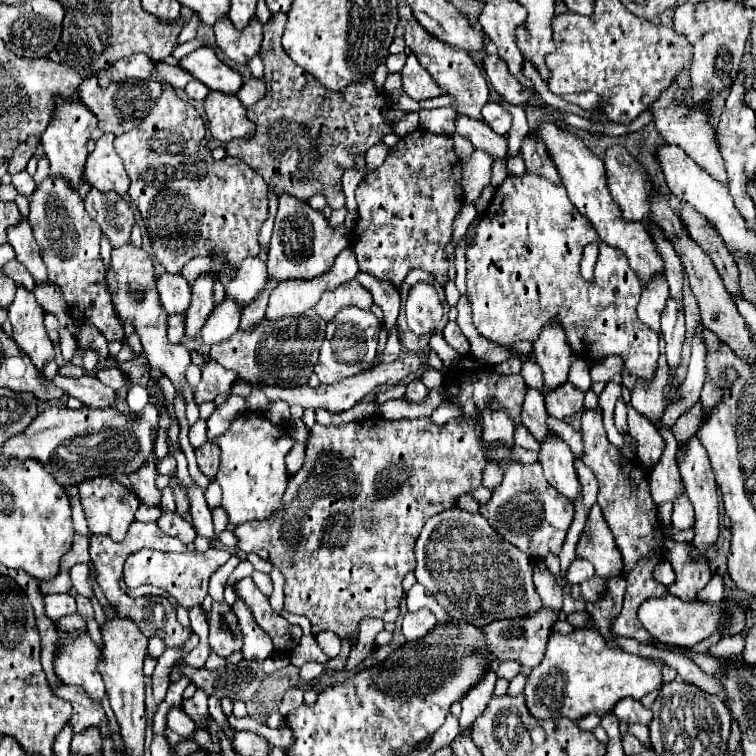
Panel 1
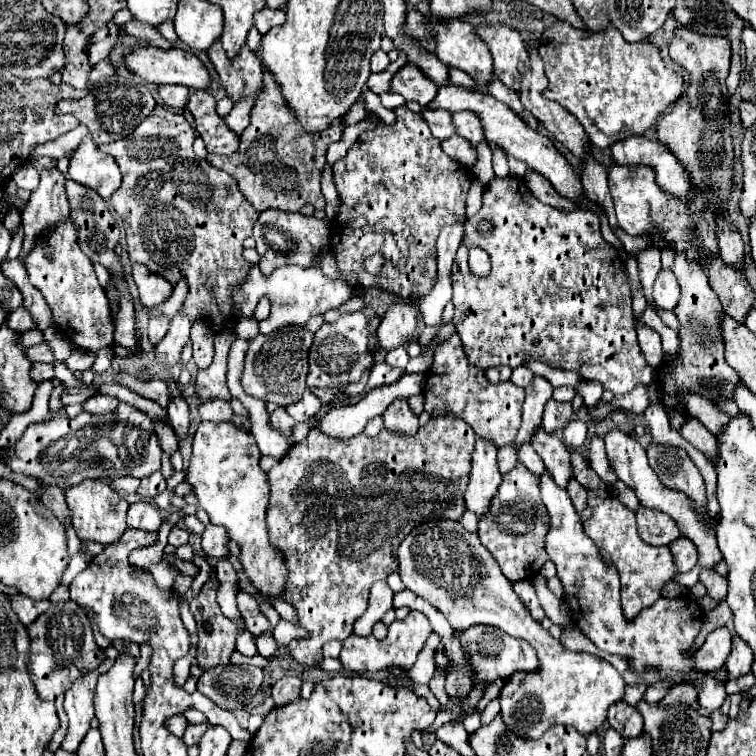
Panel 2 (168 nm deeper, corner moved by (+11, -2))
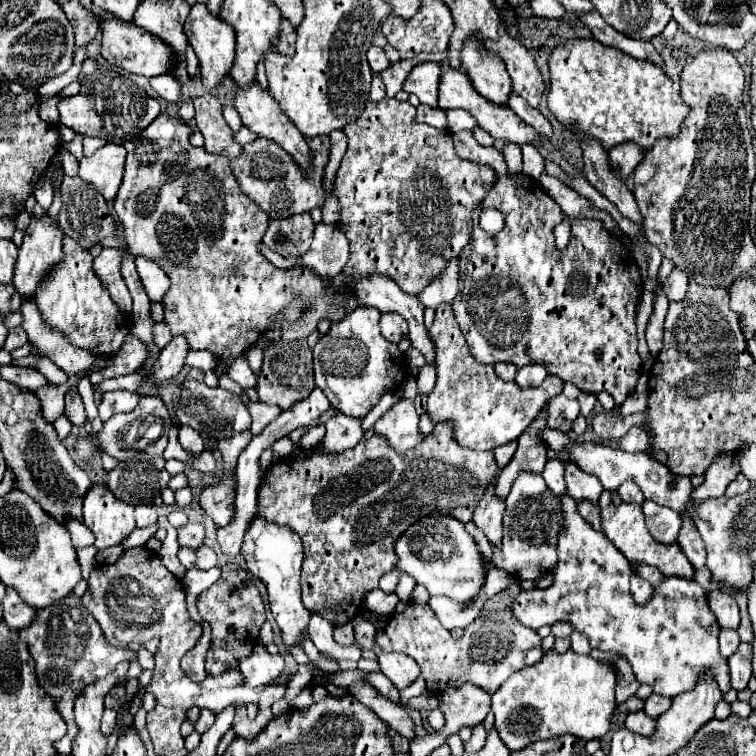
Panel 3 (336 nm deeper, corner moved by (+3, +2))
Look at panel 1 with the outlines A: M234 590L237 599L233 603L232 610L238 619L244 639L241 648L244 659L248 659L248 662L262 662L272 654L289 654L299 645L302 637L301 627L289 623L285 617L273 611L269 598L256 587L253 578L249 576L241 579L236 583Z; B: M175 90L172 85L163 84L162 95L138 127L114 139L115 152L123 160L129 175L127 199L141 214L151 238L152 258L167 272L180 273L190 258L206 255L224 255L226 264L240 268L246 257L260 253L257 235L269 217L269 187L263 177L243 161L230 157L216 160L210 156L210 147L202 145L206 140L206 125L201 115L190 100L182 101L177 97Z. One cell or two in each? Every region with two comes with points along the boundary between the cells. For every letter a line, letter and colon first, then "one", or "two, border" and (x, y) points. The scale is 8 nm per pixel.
A: two, border (237, 598), (246, 605), (258, 626), (271, 639), (274, 653)
B: one

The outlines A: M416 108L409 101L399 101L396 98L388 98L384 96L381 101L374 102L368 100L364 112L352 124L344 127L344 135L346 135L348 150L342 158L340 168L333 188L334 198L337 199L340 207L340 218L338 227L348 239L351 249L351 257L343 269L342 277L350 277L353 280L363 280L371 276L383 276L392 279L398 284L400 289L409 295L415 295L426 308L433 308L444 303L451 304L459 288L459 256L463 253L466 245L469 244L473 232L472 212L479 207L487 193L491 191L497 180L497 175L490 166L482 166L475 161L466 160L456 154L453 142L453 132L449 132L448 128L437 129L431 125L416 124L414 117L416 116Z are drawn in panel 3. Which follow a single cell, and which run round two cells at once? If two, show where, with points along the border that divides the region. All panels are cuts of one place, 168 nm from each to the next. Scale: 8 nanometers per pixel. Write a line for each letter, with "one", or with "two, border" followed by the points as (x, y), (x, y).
A: two, border (458, 258), (452, 259), (417, 296)

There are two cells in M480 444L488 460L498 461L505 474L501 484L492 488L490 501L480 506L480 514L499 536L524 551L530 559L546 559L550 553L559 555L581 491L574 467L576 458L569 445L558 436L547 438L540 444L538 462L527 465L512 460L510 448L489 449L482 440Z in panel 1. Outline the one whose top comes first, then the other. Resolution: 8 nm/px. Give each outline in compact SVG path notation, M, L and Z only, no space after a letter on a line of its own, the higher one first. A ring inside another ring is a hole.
M552 436L540 444L538 462L542 466L544 479L574 504L581 491L574 467L575 460L569 445L561 437Z
M482 440L480 444L488 460L498 461L505 474L501 484L492 488L490 501L480 506L480 514L499 536L503 536L503 539L524 551L530 559L546 559L550 553L559 555L569 525L573 521L575 504L547 483L539 462L531 465L517 463L510 458L510 448L489 449Z

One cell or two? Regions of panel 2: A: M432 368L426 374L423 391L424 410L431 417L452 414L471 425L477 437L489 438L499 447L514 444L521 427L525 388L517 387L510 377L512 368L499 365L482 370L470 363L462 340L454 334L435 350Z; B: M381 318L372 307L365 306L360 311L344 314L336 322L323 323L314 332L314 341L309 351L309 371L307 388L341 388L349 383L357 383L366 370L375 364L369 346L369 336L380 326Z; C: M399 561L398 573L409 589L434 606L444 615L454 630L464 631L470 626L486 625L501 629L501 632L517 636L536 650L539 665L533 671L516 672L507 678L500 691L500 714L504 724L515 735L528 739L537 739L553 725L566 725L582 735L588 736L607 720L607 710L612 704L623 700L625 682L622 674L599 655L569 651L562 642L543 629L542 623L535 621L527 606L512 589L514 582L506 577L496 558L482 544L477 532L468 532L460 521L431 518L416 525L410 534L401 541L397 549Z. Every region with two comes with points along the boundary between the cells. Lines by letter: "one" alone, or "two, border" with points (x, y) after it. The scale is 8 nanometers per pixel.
A: two, border (485, 370), (485, 376), (492, 382), (509, 380)
B: one
C: one

